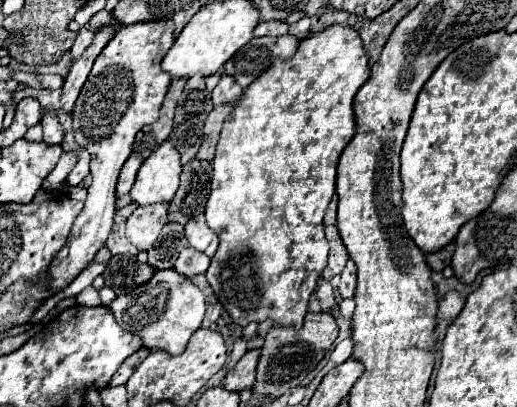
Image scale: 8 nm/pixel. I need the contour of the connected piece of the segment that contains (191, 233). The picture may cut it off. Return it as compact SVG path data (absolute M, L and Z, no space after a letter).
M200 214L196 218L190 218L190 222L184 228L186 228L186 238L188 238L190 248L194 248L198 252L204 252L206 256L212 256L216 252L218 236L212 228L208 228L208 224L204 220L204 214Z

